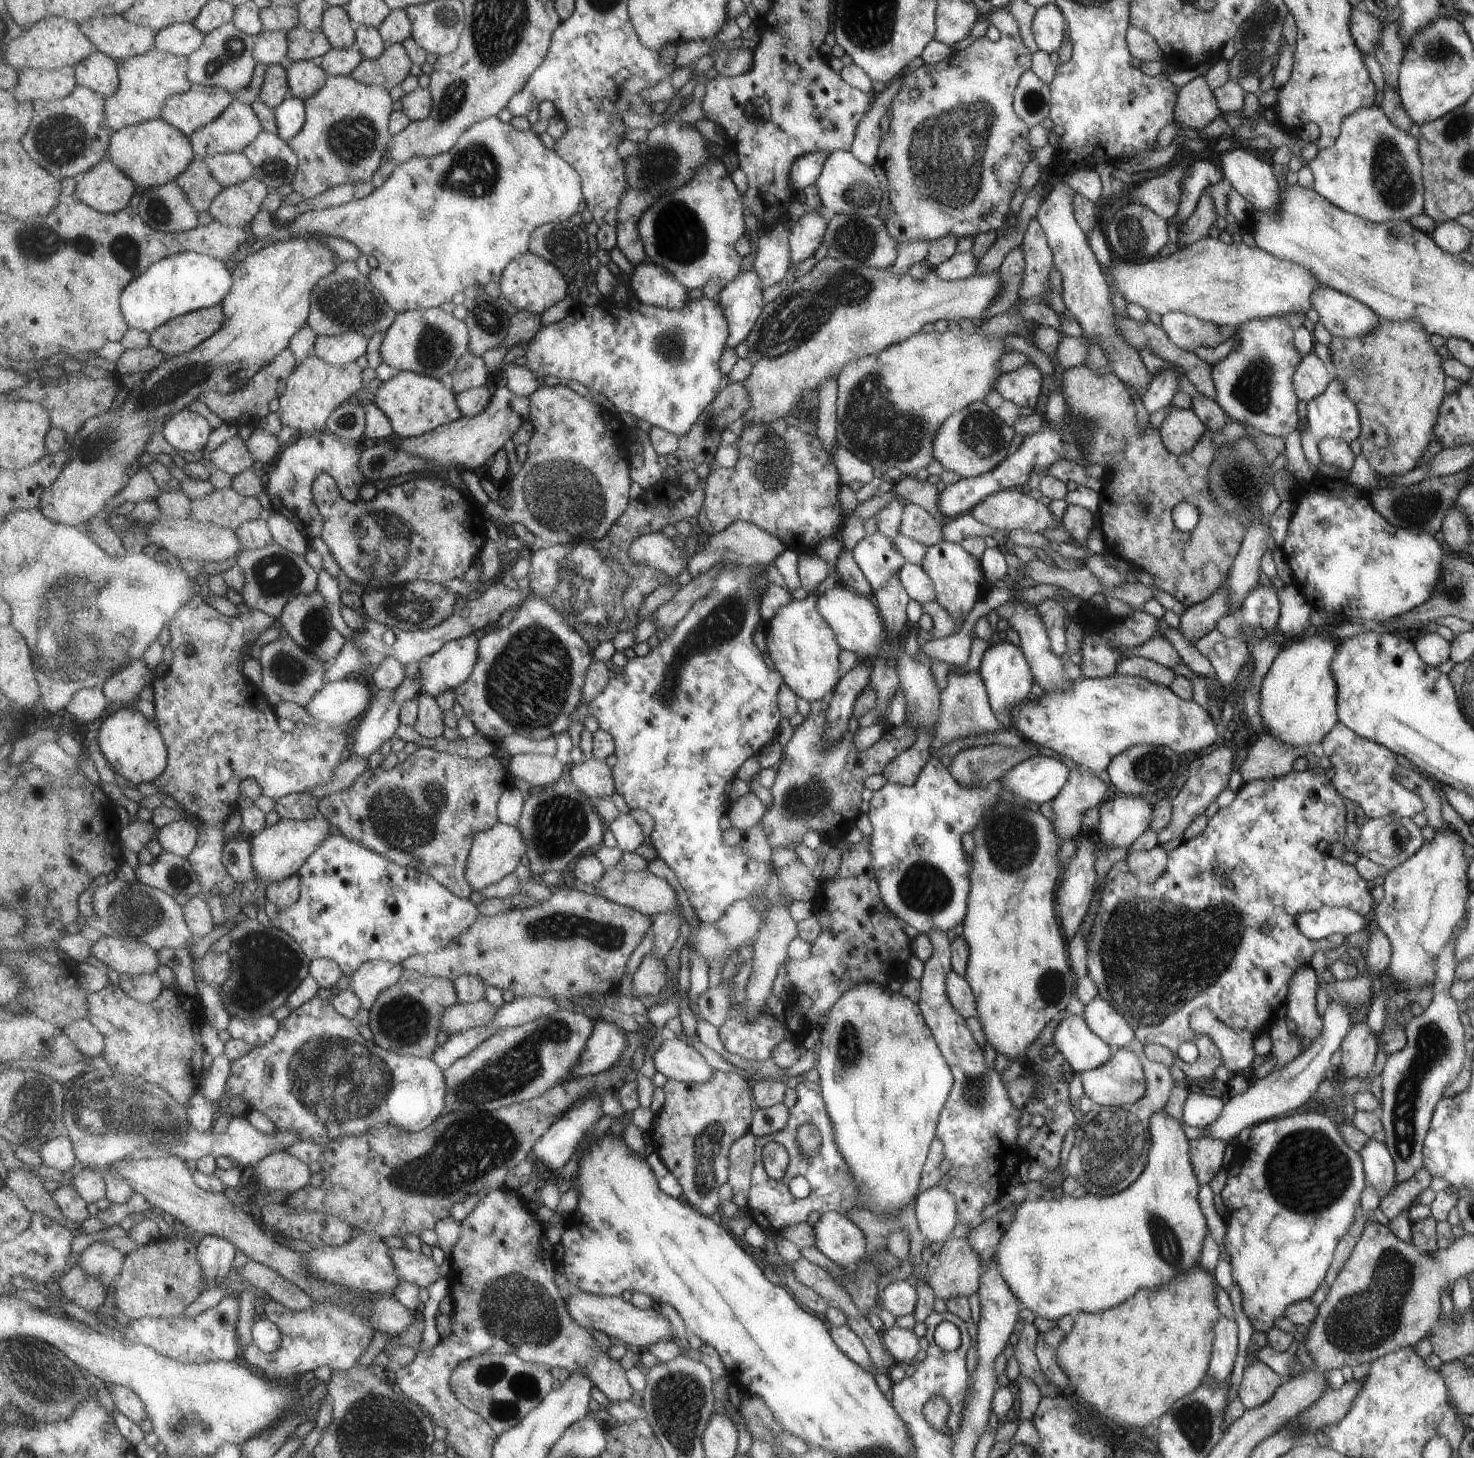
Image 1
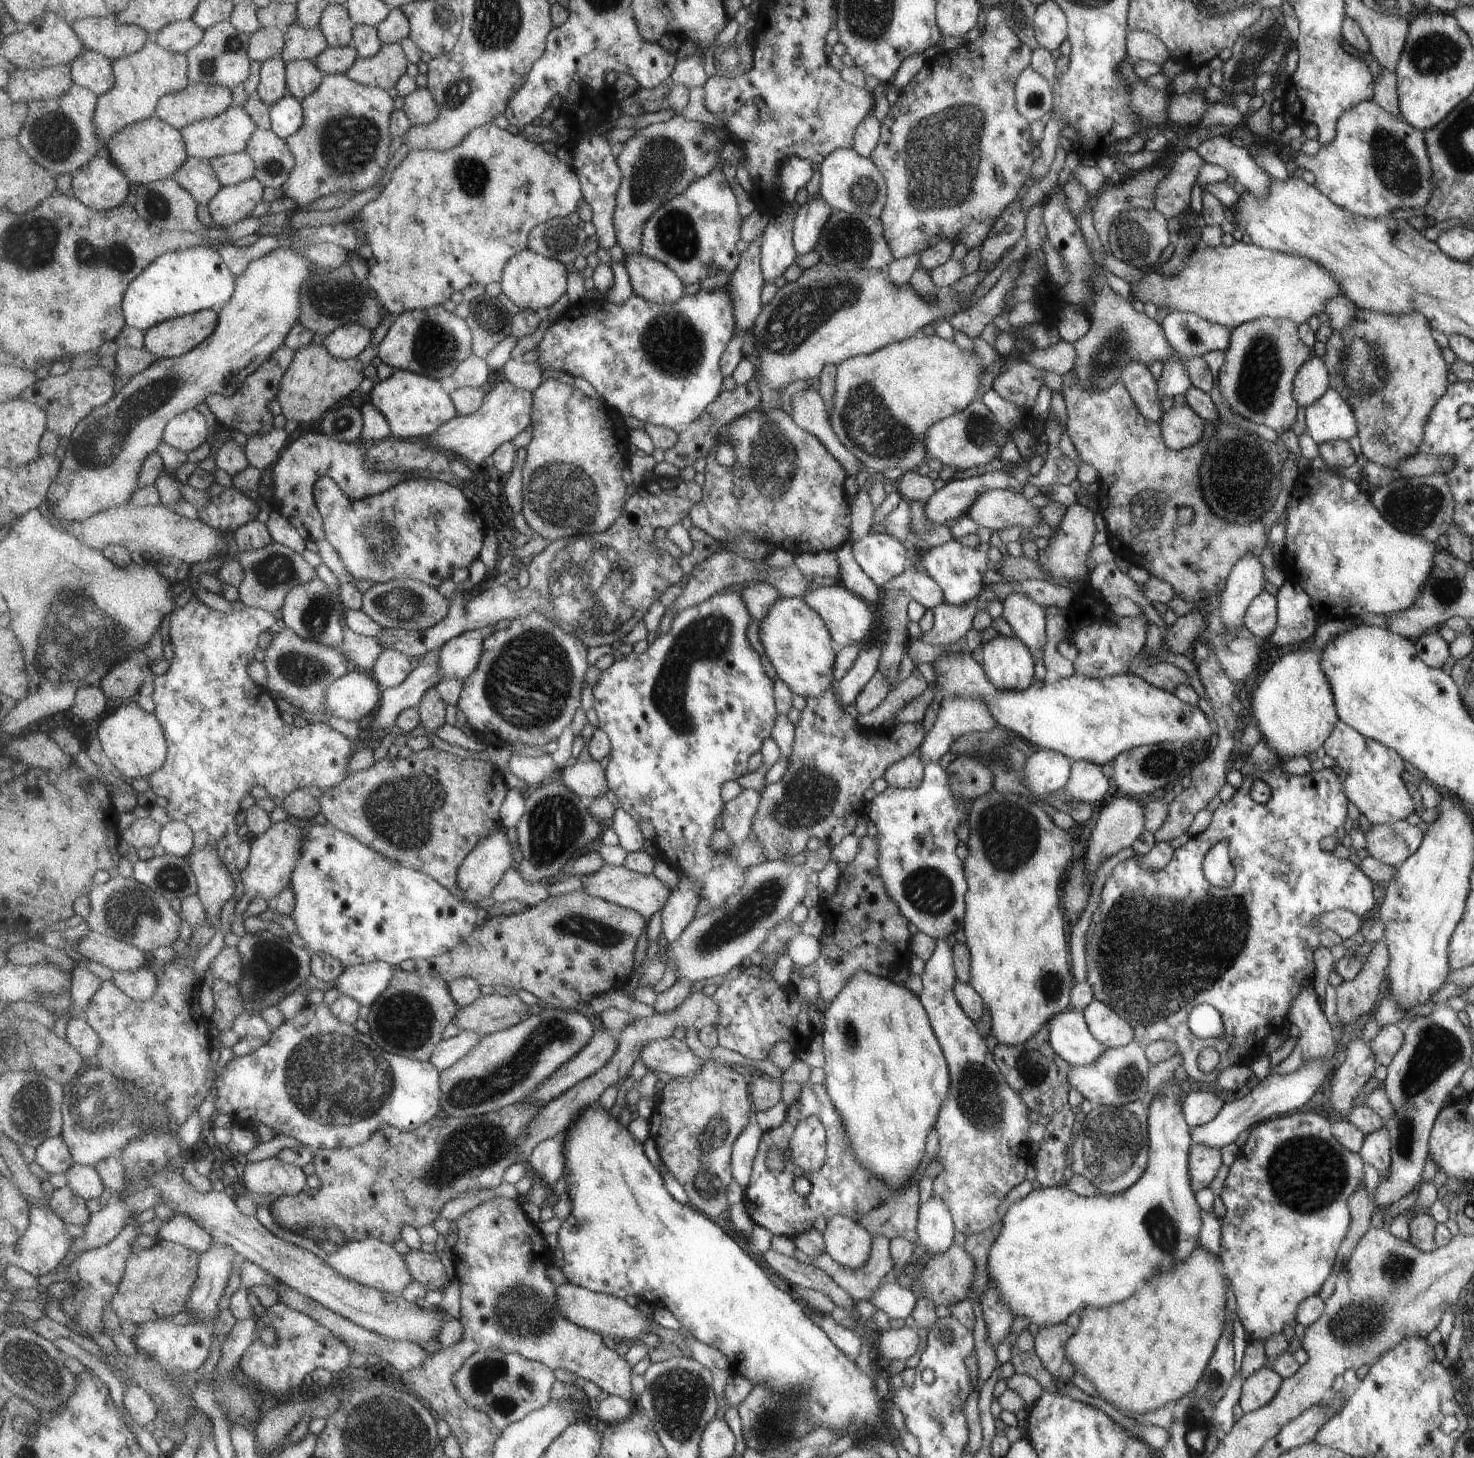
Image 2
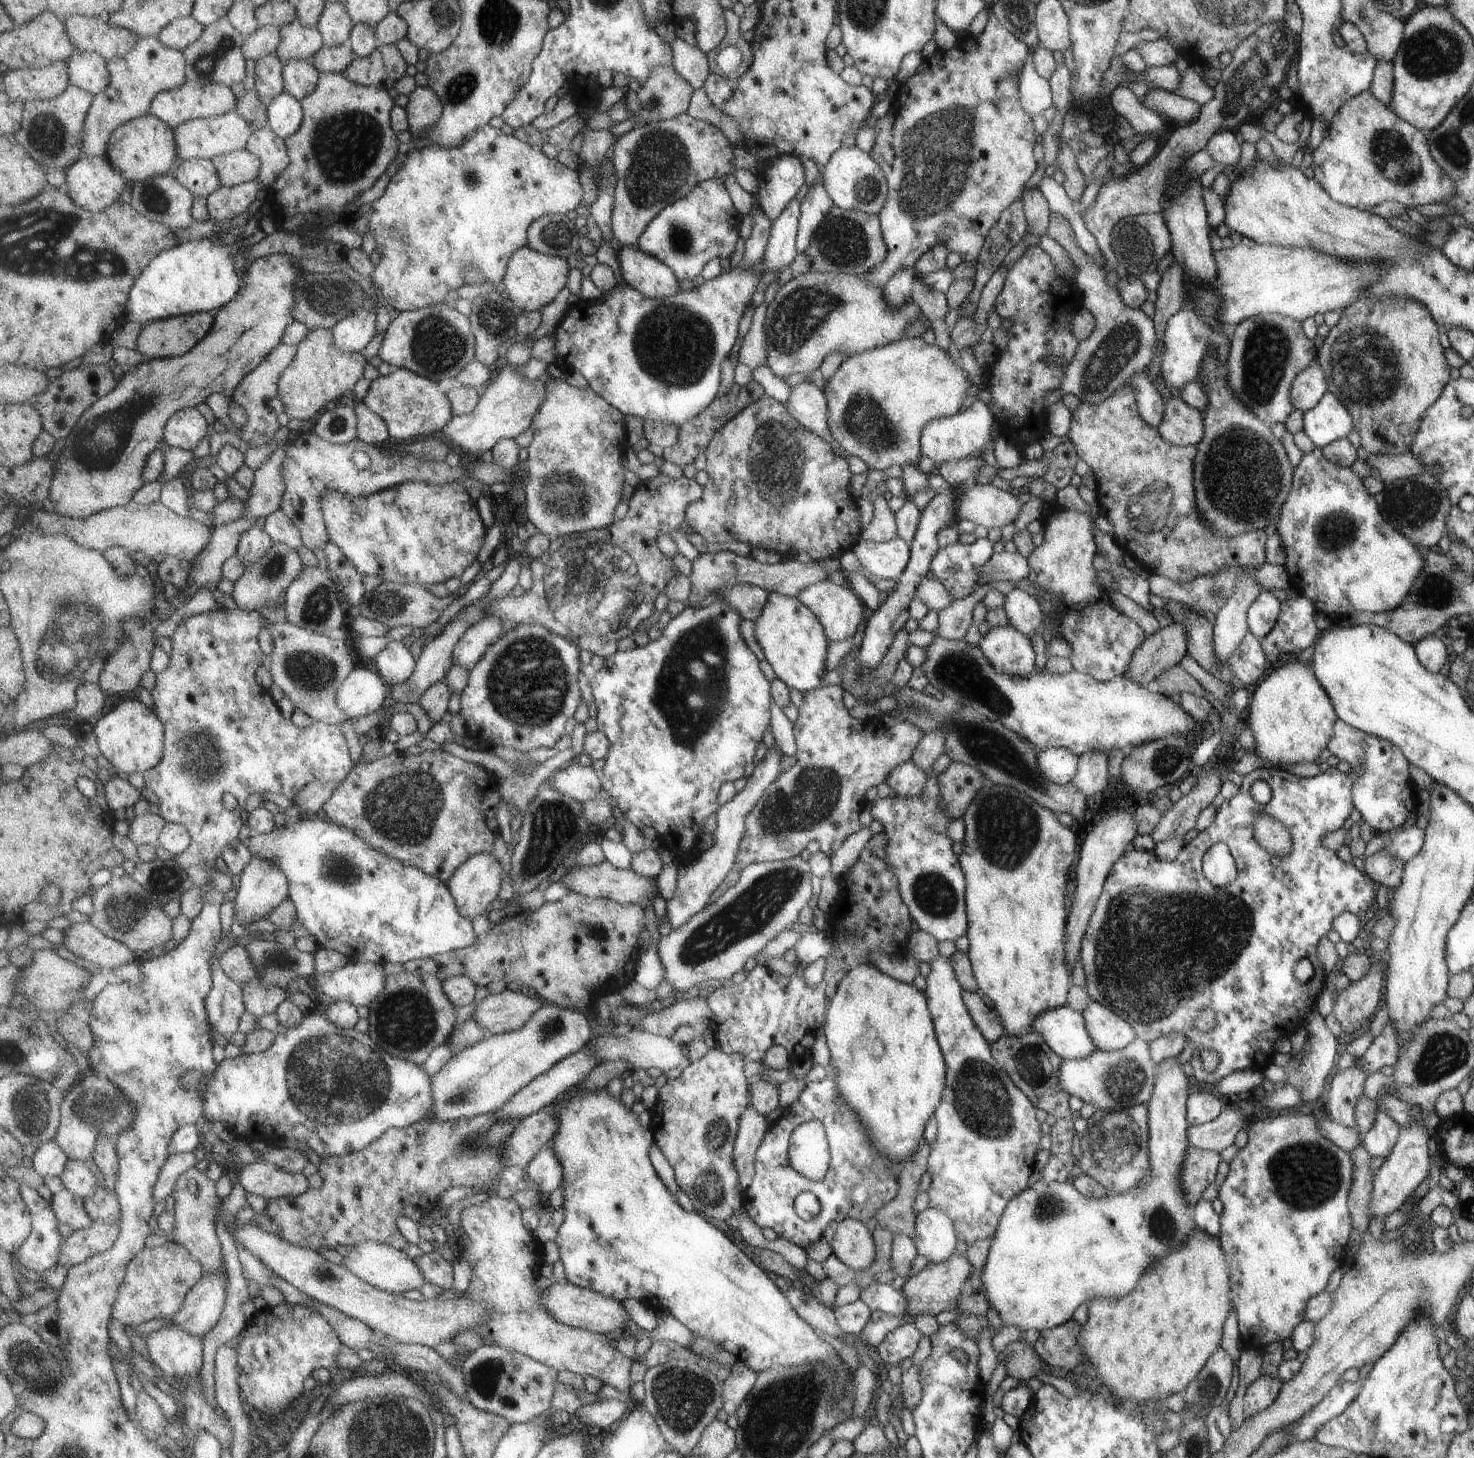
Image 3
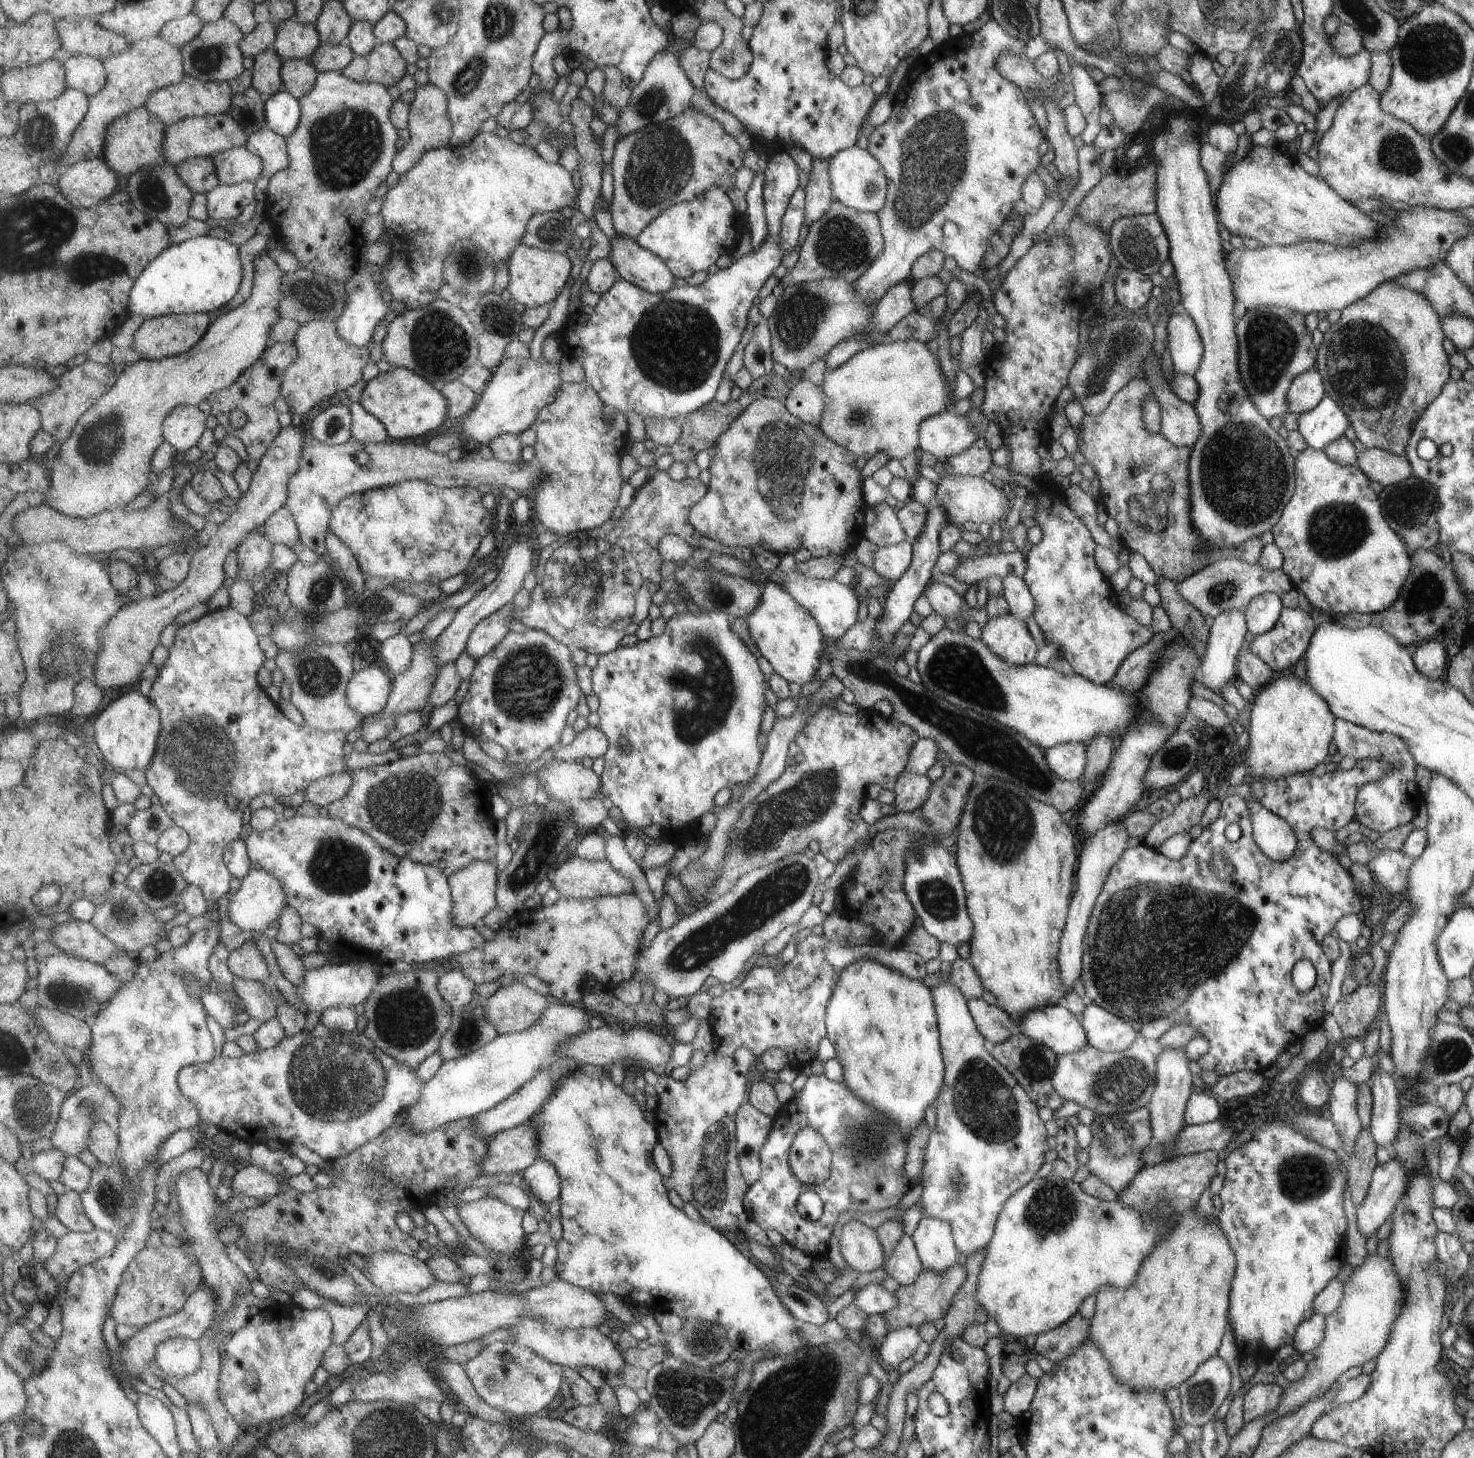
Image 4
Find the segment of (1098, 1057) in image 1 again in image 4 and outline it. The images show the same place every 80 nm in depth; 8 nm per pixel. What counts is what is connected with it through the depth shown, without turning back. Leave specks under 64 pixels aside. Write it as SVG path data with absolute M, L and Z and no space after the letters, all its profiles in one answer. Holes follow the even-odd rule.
M1063 1004L1031 1009L1017 1024L1027 1038L1043 1044L1056 1055L1087 1045L1079 1016L1071 1014Z

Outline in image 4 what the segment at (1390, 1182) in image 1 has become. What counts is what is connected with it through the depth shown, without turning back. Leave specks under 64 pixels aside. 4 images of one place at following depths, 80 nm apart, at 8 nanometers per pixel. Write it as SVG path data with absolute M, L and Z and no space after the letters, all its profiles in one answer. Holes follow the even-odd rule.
M1378 1064L1368 1078L1372 1094L1369 1130L1376 1145L1389 1149L1390 1140L1396 1135L1398 1124L1397 1088L1395 1074L1389 1075Z

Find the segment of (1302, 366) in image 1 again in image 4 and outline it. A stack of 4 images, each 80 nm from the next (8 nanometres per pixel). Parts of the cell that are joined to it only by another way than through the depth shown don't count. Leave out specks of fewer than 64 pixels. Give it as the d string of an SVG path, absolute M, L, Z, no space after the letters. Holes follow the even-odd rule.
M1313 369L1299 373L1286 392L1287 412L1311 410L1325 395L1325 389L1319 373Z

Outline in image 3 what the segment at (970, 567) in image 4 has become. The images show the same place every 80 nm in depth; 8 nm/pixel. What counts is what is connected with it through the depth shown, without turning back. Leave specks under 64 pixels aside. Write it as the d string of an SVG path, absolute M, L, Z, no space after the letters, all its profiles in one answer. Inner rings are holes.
M1017 552L993 553L992 556L979 568L979 577L983 576L987 581L1012 581L1022 580L1029 574L1027 560Z

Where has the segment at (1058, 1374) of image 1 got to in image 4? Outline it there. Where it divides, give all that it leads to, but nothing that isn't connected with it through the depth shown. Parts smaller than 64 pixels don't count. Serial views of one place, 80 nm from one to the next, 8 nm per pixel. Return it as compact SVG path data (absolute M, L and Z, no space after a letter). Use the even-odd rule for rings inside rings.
M1075 1312L1069 1320L1053 1330L1039 1333L1033 1345L1034 1352L1047 1358L1053 1363L1074 1352L1074 1348L1086 1339L1089 1319L1084 1319Z

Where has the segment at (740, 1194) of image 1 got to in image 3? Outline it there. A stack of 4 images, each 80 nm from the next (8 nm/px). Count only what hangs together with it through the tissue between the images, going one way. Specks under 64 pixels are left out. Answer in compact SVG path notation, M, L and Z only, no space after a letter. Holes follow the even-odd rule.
M747 1106L739 1116L739 1128L735 1136L732 1156L737 1182L743 1190L751 1183L754 1155L768 1126L763 1115L753 1110L751 1106Z

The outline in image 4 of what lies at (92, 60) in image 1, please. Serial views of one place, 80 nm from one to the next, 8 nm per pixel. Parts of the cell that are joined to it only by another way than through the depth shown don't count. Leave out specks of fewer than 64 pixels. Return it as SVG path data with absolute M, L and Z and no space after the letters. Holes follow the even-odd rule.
M66 55L64 61L69 87L83 91L90 97L105 88L108 76L103 60L93 55Z

